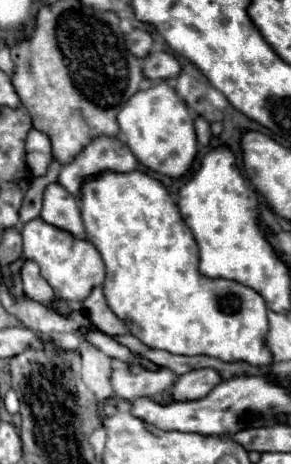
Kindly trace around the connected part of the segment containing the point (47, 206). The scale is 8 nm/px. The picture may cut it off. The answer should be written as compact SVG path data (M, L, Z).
M50 183L44 191L44 205L42 205L42 219L52 223L58 229L72 233L78 239L86 239L78 201L70 195L62 185Z

